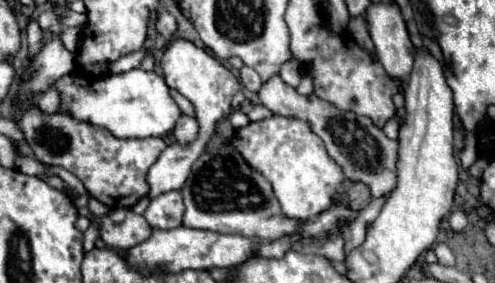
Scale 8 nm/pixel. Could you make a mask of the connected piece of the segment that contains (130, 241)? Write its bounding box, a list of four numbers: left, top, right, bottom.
[79,208,153,250]

